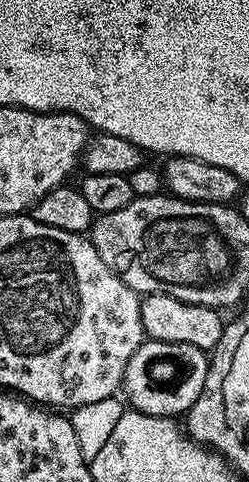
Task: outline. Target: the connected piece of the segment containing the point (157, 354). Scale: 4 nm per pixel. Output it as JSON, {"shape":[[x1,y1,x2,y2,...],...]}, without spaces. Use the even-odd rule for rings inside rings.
{"shape":[[150,339,144,341,132,353,128,367,124,369,121,390,126,391,126,399,133,410,145,415,159,417,182,417,200,397,200,389,204,389,204,381,208,377,210,360,207,352,198,347,183,343,169,343],[168,367,168,375,158,377,156,369]]}

